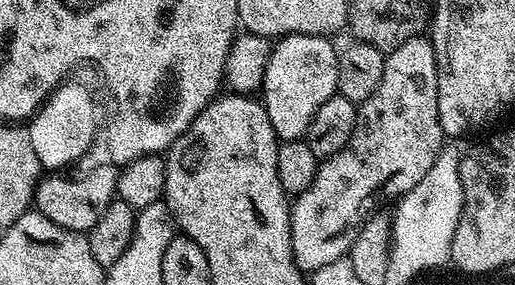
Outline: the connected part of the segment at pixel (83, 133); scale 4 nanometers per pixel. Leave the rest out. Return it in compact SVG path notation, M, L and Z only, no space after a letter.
M56 87L41 108L34 112L27 128L35 155L46 170L59 171L63 165L82 160L93 129L93 113L87 93L81 87Z

